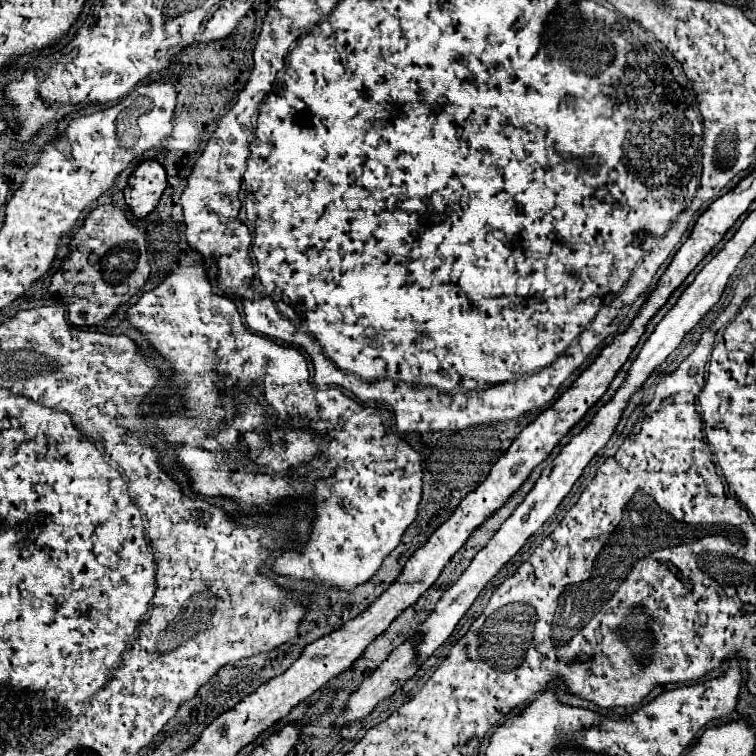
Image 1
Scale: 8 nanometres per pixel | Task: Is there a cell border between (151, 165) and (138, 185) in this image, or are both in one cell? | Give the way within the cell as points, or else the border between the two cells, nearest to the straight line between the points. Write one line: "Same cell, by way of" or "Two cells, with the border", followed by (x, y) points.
Same cell, by way of (161, 178), (150, 188)

